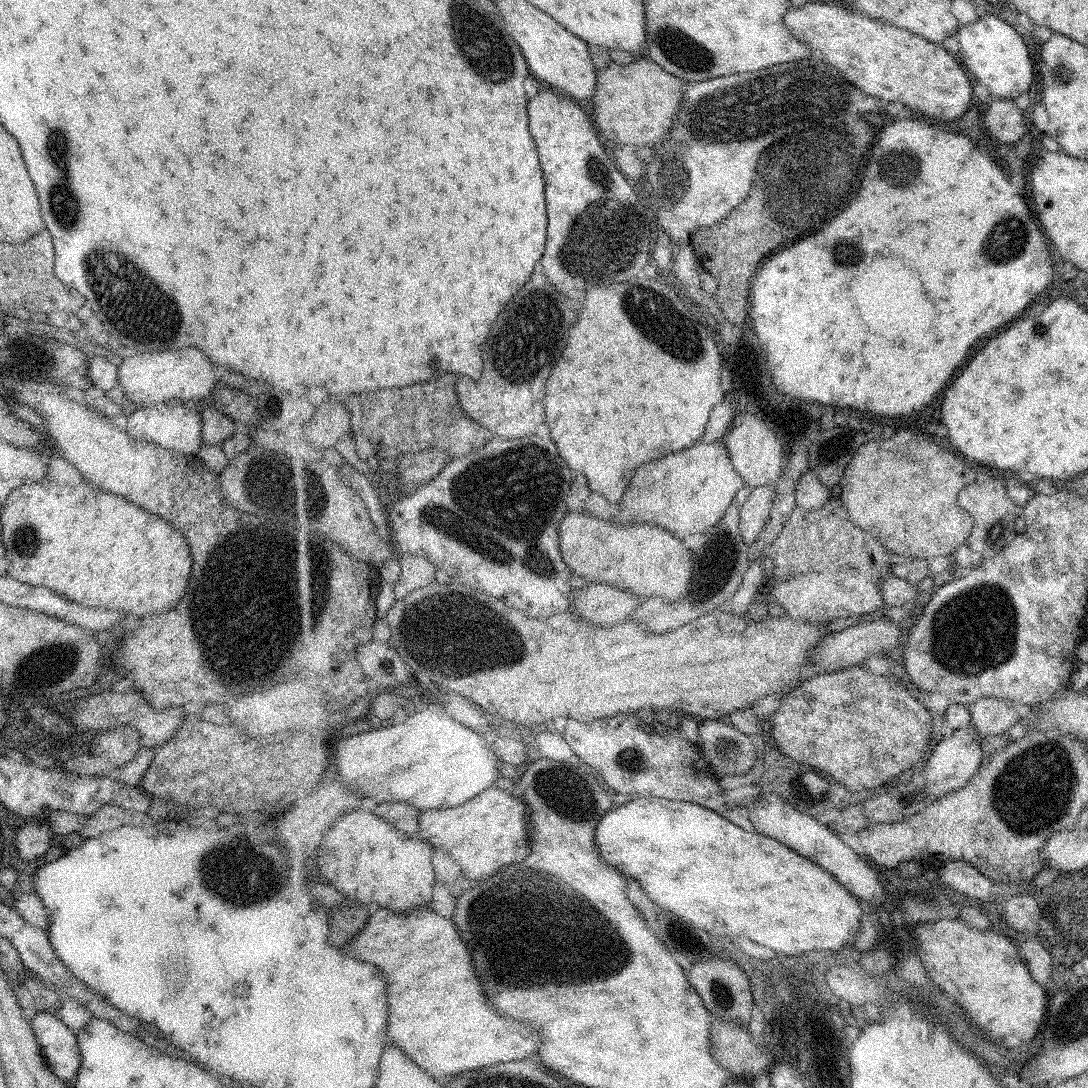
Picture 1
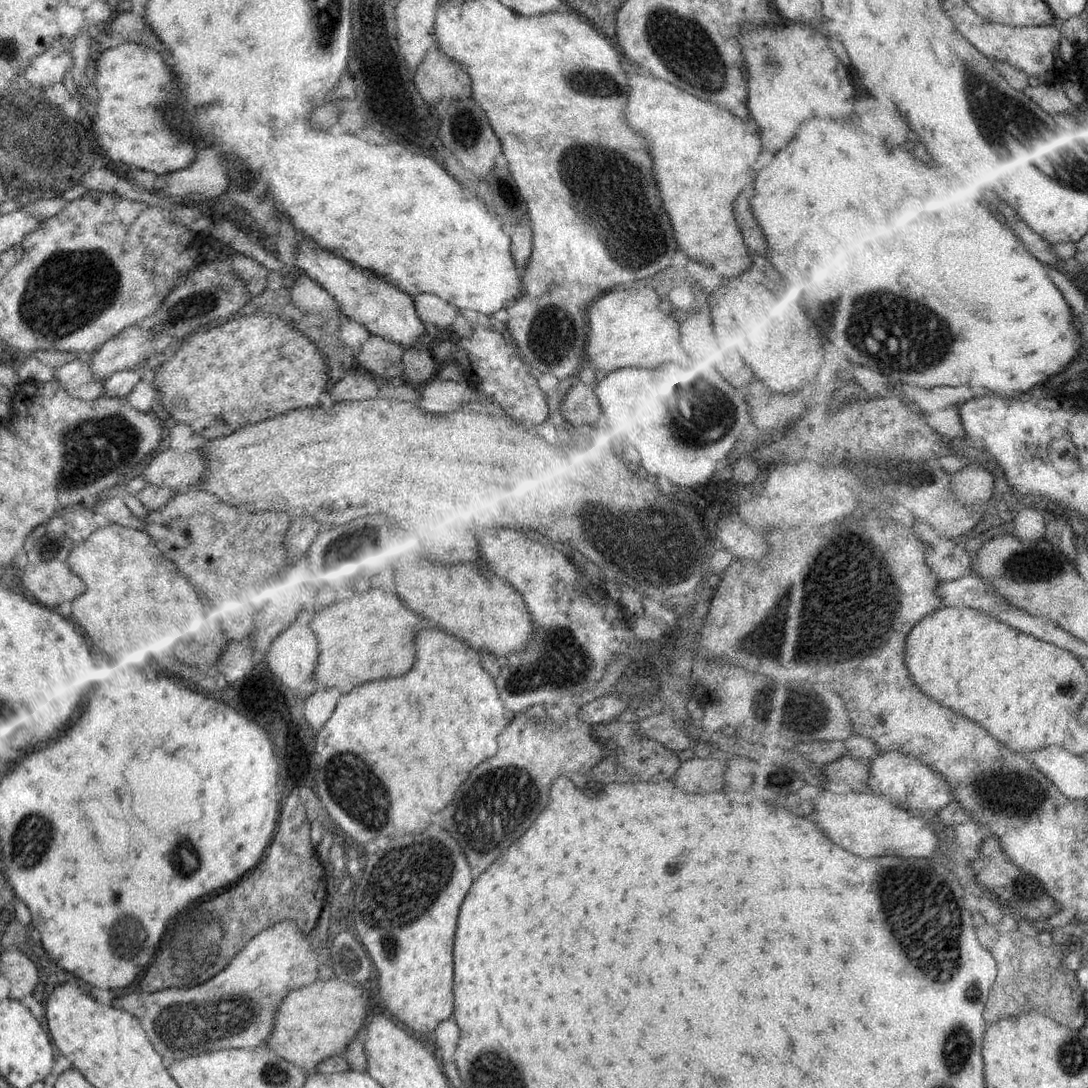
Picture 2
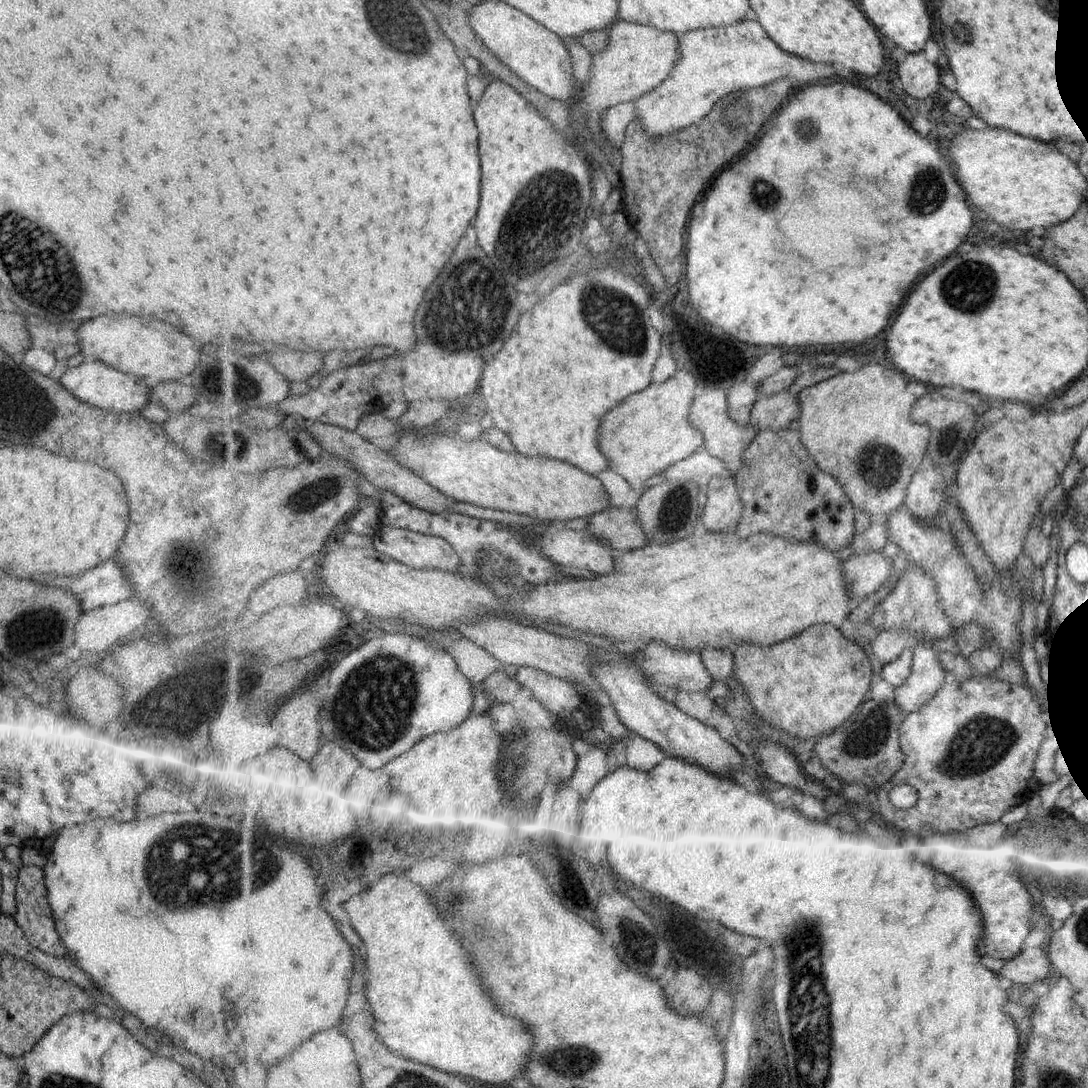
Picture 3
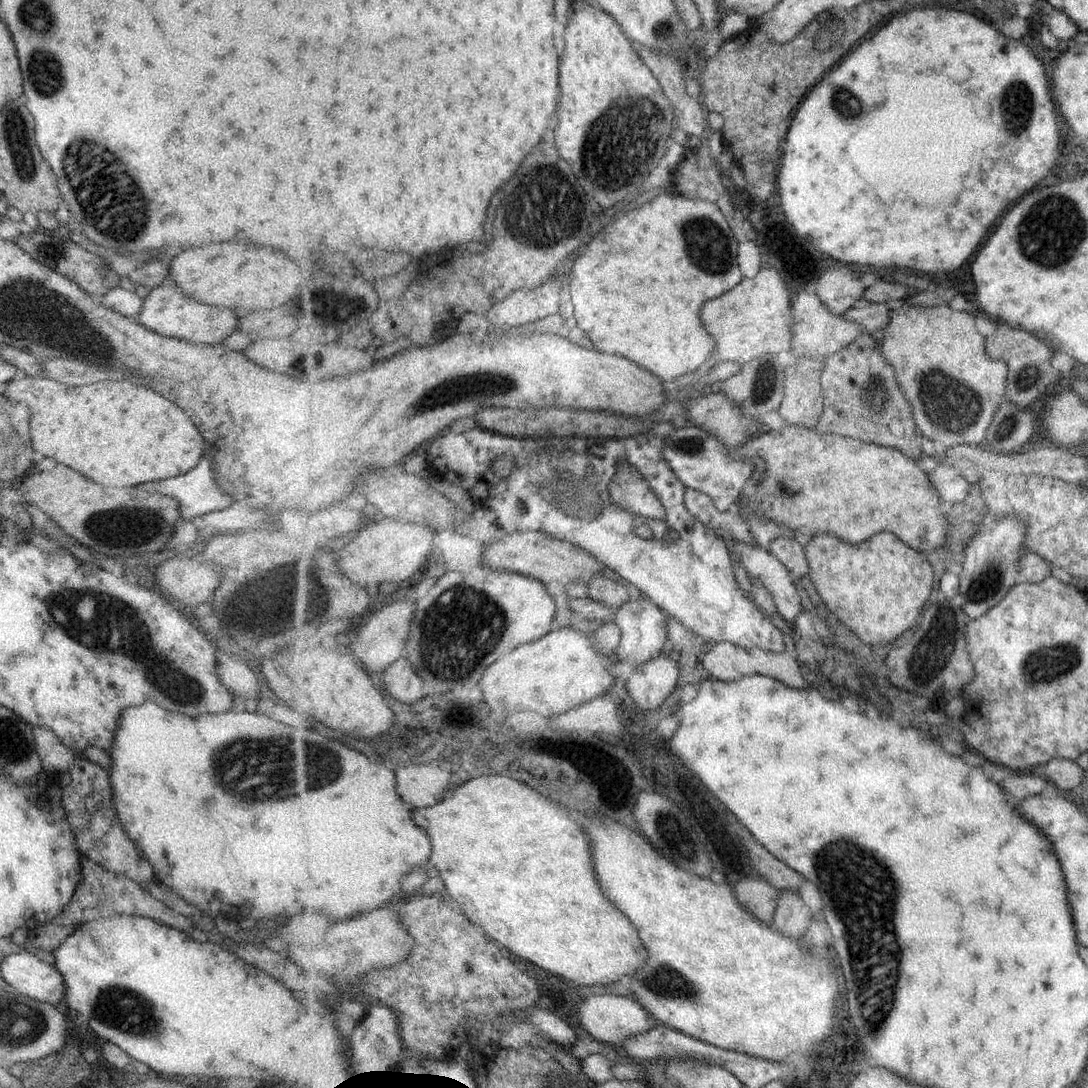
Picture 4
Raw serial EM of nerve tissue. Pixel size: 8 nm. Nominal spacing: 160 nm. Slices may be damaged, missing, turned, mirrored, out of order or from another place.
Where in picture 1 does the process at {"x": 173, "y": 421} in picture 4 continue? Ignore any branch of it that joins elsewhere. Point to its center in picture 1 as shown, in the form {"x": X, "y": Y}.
{"x": 98, "y": 549}

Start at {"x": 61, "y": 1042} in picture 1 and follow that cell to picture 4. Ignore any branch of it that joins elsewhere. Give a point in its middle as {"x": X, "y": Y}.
{"x": 25, "y": 972}

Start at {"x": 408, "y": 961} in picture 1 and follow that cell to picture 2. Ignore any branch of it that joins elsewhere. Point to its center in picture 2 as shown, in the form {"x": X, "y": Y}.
{"x": 702, "y": 151}

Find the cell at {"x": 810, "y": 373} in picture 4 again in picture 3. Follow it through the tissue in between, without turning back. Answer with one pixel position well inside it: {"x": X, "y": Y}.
{"x": 724, "y": 509}

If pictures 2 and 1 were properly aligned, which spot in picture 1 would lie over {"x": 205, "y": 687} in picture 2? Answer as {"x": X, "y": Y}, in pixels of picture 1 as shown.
{"x": 847, "y": 408}

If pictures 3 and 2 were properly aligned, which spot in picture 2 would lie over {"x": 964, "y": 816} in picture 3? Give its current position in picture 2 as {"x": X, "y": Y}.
{"x": 91, "y": 215}

